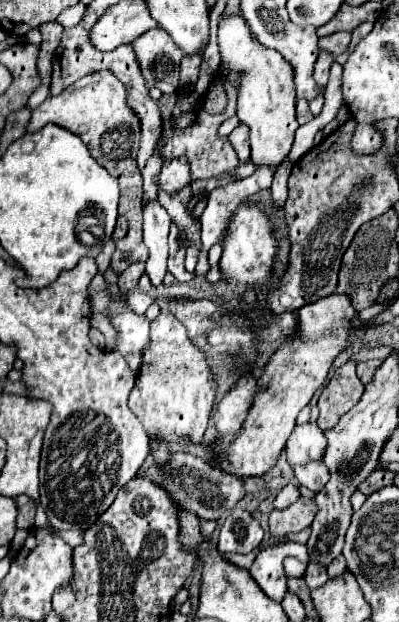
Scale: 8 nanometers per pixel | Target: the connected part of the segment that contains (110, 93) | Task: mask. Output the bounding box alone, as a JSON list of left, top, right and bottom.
[26,72,148,274]

